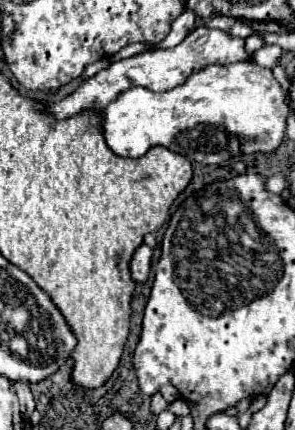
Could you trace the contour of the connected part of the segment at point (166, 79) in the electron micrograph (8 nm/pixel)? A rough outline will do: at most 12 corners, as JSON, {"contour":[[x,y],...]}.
{"contour":[[199,26],[169,50],[111,62],[47,104],[67,120],[123,90],[171,90],[207,64],[249,54],[243,38]]}

